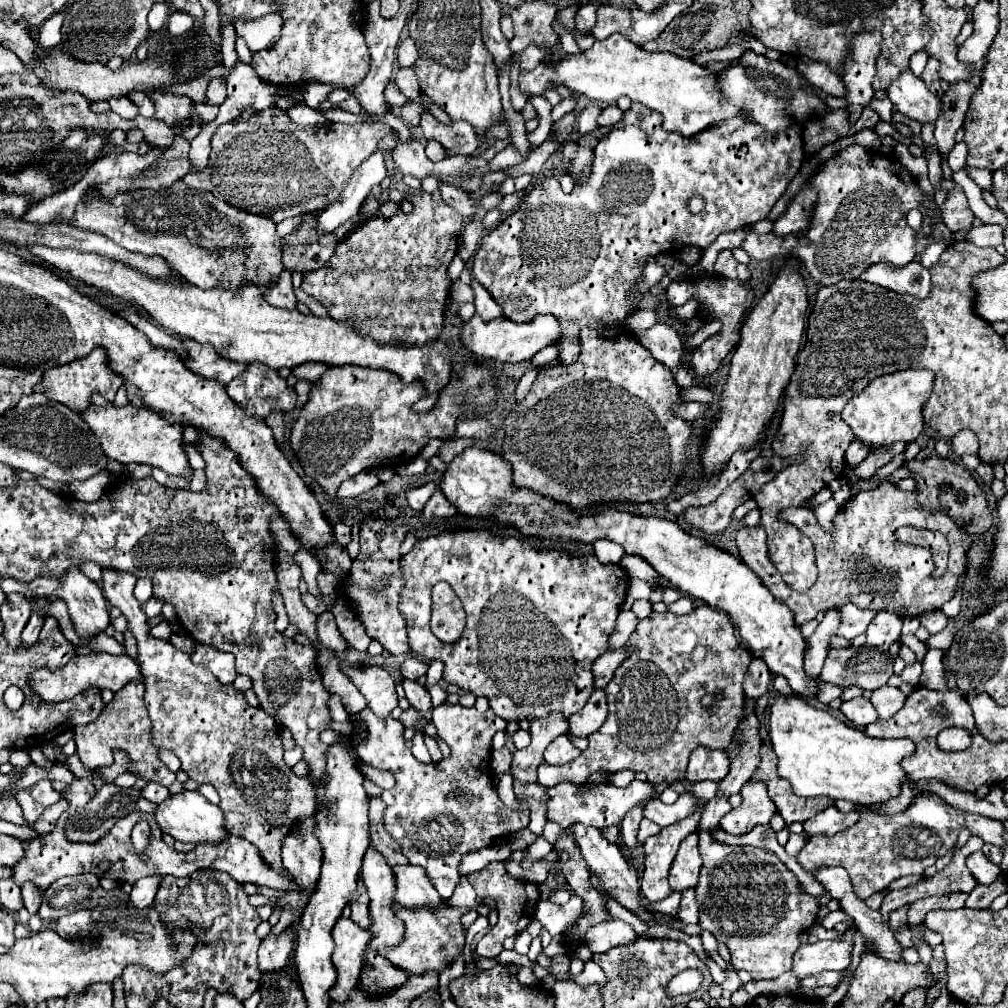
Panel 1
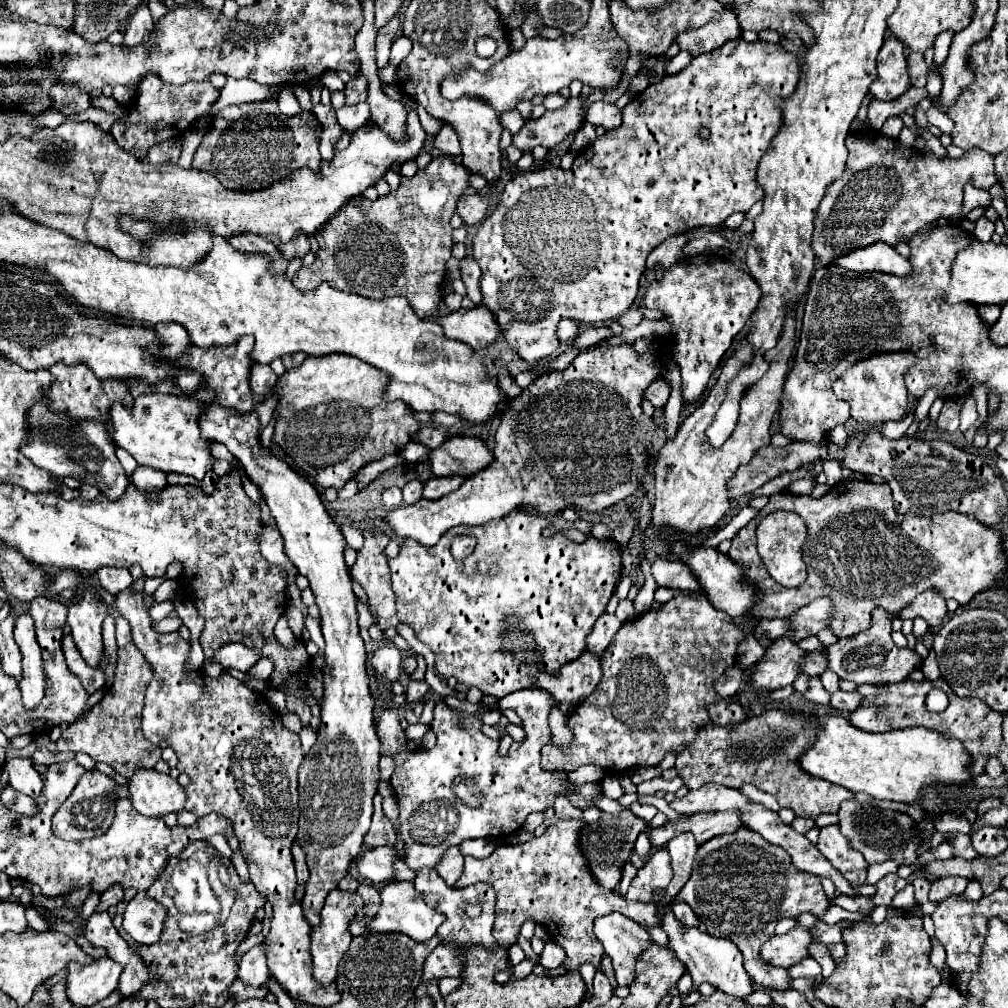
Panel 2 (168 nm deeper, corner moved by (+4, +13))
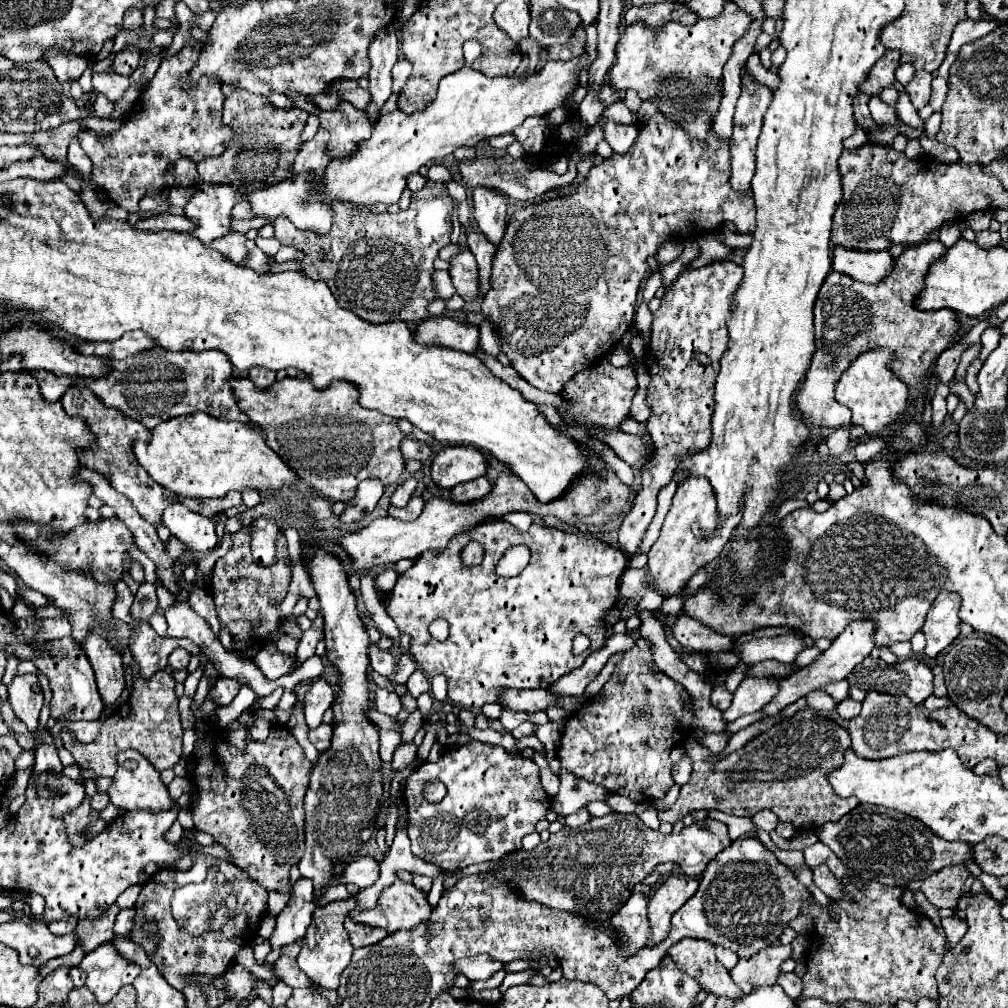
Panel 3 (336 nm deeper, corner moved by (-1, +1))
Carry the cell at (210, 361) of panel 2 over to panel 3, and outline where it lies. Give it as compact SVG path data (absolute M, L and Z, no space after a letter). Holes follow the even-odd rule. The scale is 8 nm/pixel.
M164 348L144 350L126 360L112 360L110 372L104 378L70 378L70 376L56 376L46 370L32 370L30 374L36 378L40 386L40 394L46 402L56 402L64 396L66 388L86 386L98 396L106 406L120 410L124 416L138 420L148 430L156 428L160 422L166 422L176 416L192 414L196 410L204 410L214 418L220 420L240 420L248 422L246 416L238 410L232 388L228 384L232 376L232 364L220 350L206 350L206 352L170 352Z

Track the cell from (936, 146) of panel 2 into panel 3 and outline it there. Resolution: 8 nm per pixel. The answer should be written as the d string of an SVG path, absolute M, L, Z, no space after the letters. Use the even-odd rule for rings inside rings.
M874 96L870 99L868 107L872 118L877 124L894 126L900 121L894 109L883 102L878 96Z

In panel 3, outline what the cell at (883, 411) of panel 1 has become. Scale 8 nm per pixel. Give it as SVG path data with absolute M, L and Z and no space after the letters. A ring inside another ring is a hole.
M886 348L866 350L842 372L836 382L836 400L852 410L852 424L862 426L870 434L878 434L906 412L908 386L892 374L892 370L888 368L890 360L892 352L888 352Z

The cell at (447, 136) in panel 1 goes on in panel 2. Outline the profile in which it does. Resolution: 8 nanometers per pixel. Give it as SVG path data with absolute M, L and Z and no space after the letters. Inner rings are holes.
M443 122L437 136L435 136L435 148L439 148L443 154L453 154L459 156L461 154L461 146L459 146L459 136L455 134L453 126L449 122Z

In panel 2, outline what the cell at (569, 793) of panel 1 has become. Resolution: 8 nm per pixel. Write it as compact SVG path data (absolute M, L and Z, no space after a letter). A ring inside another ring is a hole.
M524 689L510 693L498 702L502 711L512 709L522 720L522 727L526 733L526 738L519 744L513 742L507 756L499 756L497 754L497 740L491 740L489 736L485 736L481 732L483 722L481 716L485 714L485 708L479 708L473 714L457 714L455 710L451 710L443 700L435 702L433 708L433 732L437 734L437 744L427 750L427 748L419 748L419 750L409 750L405 746L405 734L401 724L397 722L399 714L395 708L383 708L377 716L377 734L381 740L381 754L383 756L391 756L395 762L395 772L389 780L395 798L397 798L397 806L399 806L399 818L397 818L397 830L399 836L405 842L405 856L403 862L419 872L421 868L435 868L449 846L461 844L465 840L471 838L497 838L497 836L509 836L513 832L517 832L525 818L531 812L545 812L547 808L553 806L557 794L569 798L569 802L581 810L587 810L589 806L593 806L599 798L603 798L603 790L601 790L601 782L587 782L587 784L575 784L569 780L567 772L563 770L555 770L555 772L545 772L539 766L539 754L541 748L545 746L545 738L551 736L547 718L549 712L559 706L559 702L555 702L555 698L539 689Z

